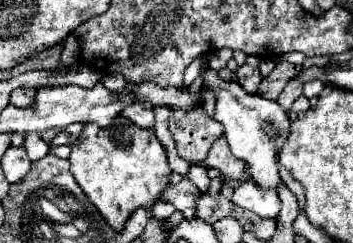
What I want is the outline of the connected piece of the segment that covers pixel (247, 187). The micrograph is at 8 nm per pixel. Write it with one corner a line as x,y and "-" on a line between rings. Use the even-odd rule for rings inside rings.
251,180
235,188
235,196
231,198
235,206
251,210
261,218
275,218
281,210
281,200
273,190
261,190

